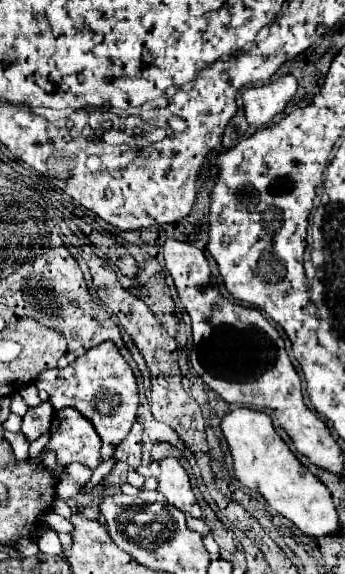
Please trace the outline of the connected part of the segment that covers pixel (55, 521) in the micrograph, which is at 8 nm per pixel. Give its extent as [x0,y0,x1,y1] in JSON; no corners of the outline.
[44,512,74,534]

